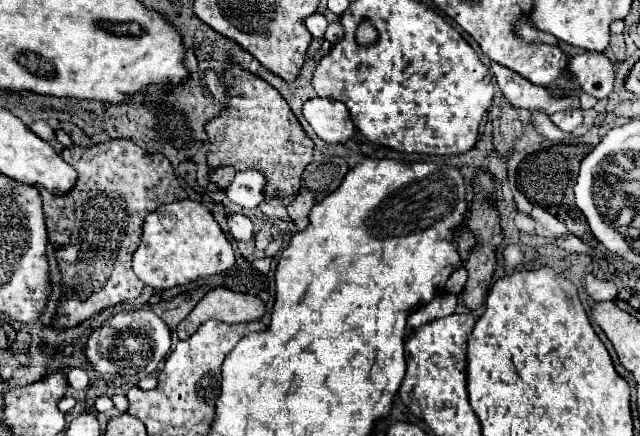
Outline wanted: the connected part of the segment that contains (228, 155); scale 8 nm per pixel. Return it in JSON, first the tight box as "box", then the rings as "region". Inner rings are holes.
{"box":[205,64,313,196],"region":[[[237,64],[225,68],[227,106],[205,126],[209,136],[209,168],[231,166],[237,172],[255,168],[267,176],[267,196],[291,196],[301,186],[301,174],[313,158],[313,142],[301,128],[289,104],[269,82]]]}

